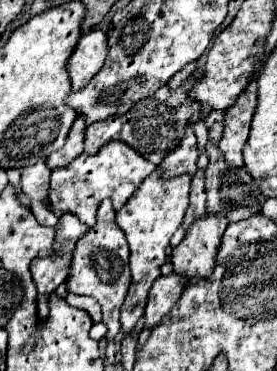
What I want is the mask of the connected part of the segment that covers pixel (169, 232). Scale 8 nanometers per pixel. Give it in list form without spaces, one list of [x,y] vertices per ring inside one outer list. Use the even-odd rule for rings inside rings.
[[[154,171],[148,179],[144,179],[144,183],[138,187],[138,191],[116,213],[116,223],[128,239],[130,269],[132,269],[132,285],[130,285],[130,291],[128,291],[126,303],[122,305],[122,315],[120,315],[124,335],[128,335],[136,327],[138,319],[144,315],[148,291],[150,291],[152,283],[160,277],[160,267],[168,259],[166,249],[188,209],[190,179],[192,179],[190,175],[182,175],[176,179],[160,179],[160,175]]]

